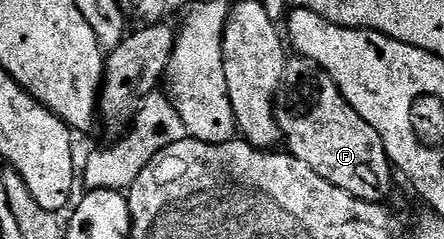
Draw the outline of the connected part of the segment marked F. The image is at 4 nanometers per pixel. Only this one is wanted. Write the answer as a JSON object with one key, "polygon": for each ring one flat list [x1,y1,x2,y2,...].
{"polygon":[[292,56,285,61,284,75,280,81,280,91,275,96,276,119,280,125,287,153,292,154,302,164,310,164,322,180,330,180,338,188,350,192,350,196,358,196,367,202,383,203,384,197,392,190,392,174,394,167,388,161,388,153,374,128,354,112,354,108,340,95,338,84,314,60]]}

